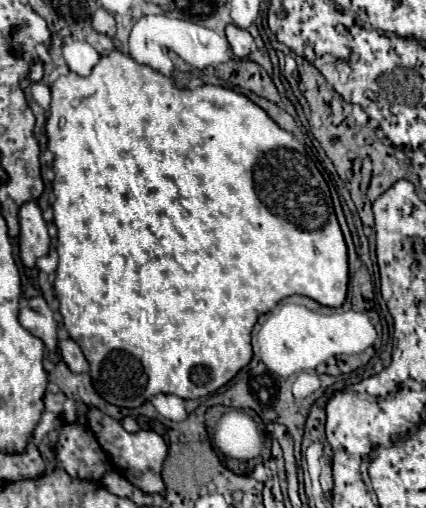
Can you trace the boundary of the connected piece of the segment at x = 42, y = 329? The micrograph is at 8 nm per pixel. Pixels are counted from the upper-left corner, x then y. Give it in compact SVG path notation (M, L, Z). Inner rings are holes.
M32 297L26 301L20 309L20 323L32 335L40 337L50 353L56 353L56 321L44 297Z

